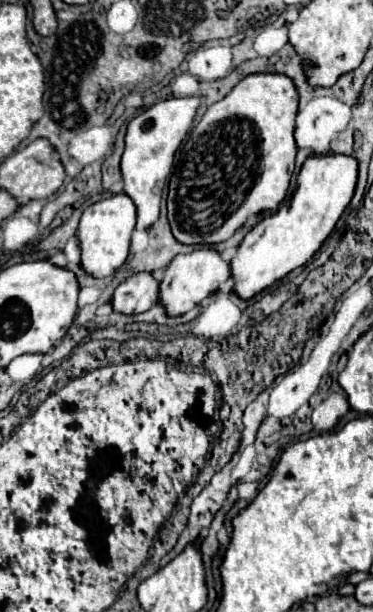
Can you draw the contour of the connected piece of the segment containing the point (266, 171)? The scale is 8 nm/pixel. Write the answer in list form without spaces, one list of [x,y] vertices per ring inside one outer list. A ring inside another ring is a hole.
[[[278,73],[246,75],[222,101],[208,107],[184,143],[168,185],[168,221],[178,243],[222,243],[248,217],[272,211],[284,201],[296,157],[296,111],[296,87],[290,77]],[[236,149],[244,149],[242,157]]]

